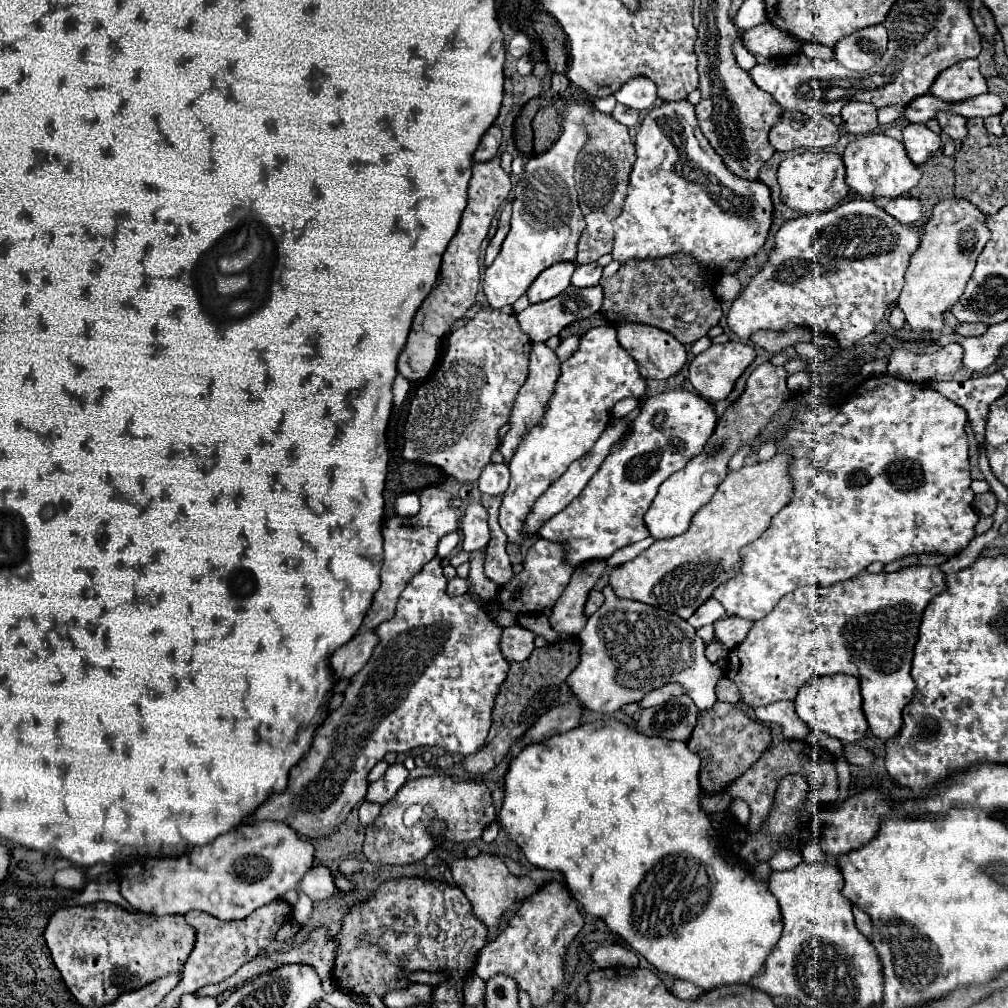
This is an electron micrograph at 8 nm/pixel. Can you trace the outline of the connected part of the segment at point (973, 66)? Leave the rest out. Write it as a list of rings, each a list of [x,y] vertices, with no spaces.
[[[977,58],[959,62],[959,66],[951,66],[951,70],[943,70],[935,86],[931,86],[931,94],[949,104],[963,102],[985,92],[987,92],[987,80],[979,72]]]

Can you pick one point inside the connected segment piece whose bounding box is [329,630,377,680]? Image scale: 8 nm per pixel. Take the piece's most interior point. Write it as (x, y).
(349, 659)

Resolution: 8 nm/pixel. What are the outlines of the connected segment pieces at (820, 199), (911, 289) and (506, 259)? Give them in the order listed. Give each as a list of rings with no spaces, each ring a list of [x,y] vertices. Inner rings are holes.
[[[803,152],[787,156],[777,170],[777,180],[781,186],[781,200],[791,210],[801,214],[819,214],[835,208],[847,198],[849,186],[845,184],[845,166],[839,154],[833,152]]]
[[[963,198],[941,200],[933,206],[919,248],[911,256],[905,286],[899,296],[899,308],[915,332],[937,332],[943,328],[943,312],[947,312],[963,294],[967,280],[975,268],[975,260],[989,242],[991,232],[985,226],[985,214]]]
[[[565,122],[559,140],[539,156],[531,156],[519,184],[515,186],[511,230],[501,246],[495,262],[485,270],[483,292],[491,308],[513,304],[527,292],[533,280],[553,264],[575,262],[577,242],[585,230],[585,220],[575,190],[575,160],[589,142],[589,132],[577,122]]]

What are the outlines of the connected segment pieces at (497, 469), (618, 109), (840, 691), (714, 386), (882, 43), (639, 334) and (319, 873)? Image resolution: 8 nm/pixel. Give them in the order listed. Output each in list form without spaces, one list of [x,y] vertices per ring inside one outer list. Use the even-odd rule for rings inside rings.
[[[487,464],[481,478],[479,478],[481,494],[503,496],[509,486],[509,468],[507,464]]]
[[[615,106],[615,110],[613,110],[613,120],[617,120],[619,124],[623,124],[623,126],[637,126],[639,124],[639,114],[635,114],[635,110],[623,110],[623,106]]]
[[[833,674],[833,676],[817,676],[809,680],[795,698],[797,716],[809,724],[813,730],[827,732],[829,736],[839,738],[843,744],[859,742],[867,732],[867,720],[861,708],[861,692],[859,680],[849,674]]]
[[[727,342],[727,344],[711,344],[705,352],[695,356],[689,364],[689,382],[697,390],[701,398],[715,404],[719,400],[725,400],[729,392],[733,390],[737,378],[745,372],[745,368],[755,360],[755,350],[741,342]]]
[[[883,24],[861,28],[851,36],[845,36],[833,48],[835,60],[839,60],[849,70],[869,70],[875,66],[877,58],[885,54],[887,30]]]
[[[643,324],[617,326],[617,340],[623,346],[623,350],[627,354],[631,354],[631,358],[637,362],[639,374],[643,378],[665,380],[665,378],[677,374],[683,368],[683,364],[687,362],[687,352],[685,352],[683,344],[677,342],[665,330],[659,330],[659,328],[653,328],[653,326],[643,326]]]
[[[313,866],[305,876],[303,880],[299,882],[299,890],[297,892],[303,892],[307,894],[313,902],[319,902],[319,900],[327,900],[333,896],[335,892],[335,884],[333,884],[333,874],[323,868],[323,866]]]

